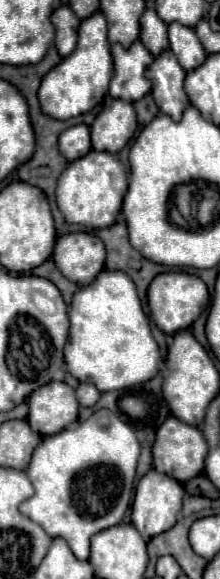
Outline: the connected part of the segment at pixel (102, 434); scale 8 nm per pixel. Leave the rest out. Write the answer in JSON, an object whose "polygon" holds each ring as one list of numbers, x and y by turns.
{"polygon":[[107,408,97,410,85,422,71,424,59,434,43,438,43,442,33,452,31,464,25,470,25,474,29,476,35,488,35,494,21,504,21,514,41,524,41,528,45,528,45,532,49,532,51,538,61,536,79,560,87,560,91,536,105,528,117,526,131,504,139,452,141,452,141,446,133,428,127,422,123,422,119,414]]}

